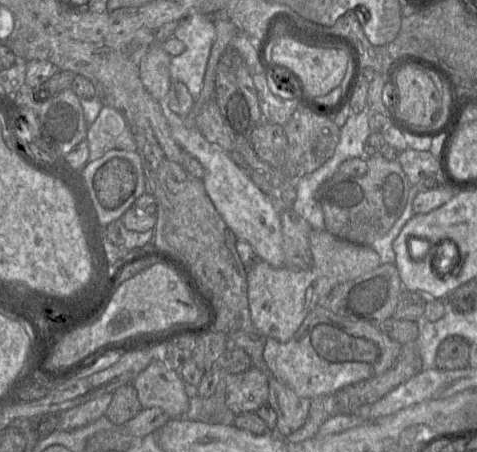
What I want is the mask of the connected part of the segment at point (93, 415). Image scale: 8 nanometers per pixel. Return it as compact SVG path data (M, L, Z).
M106 393L61 413L56 430L72 431L94 422L105 415L111 400L112 394Z

